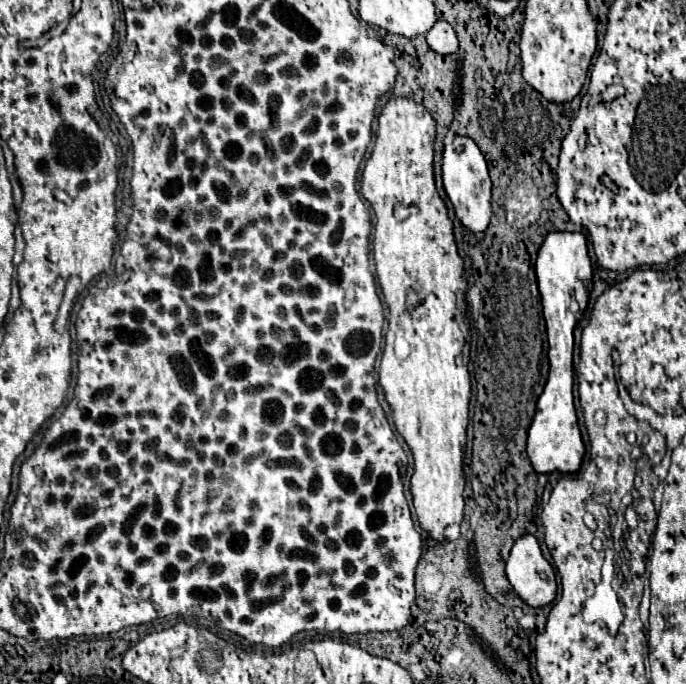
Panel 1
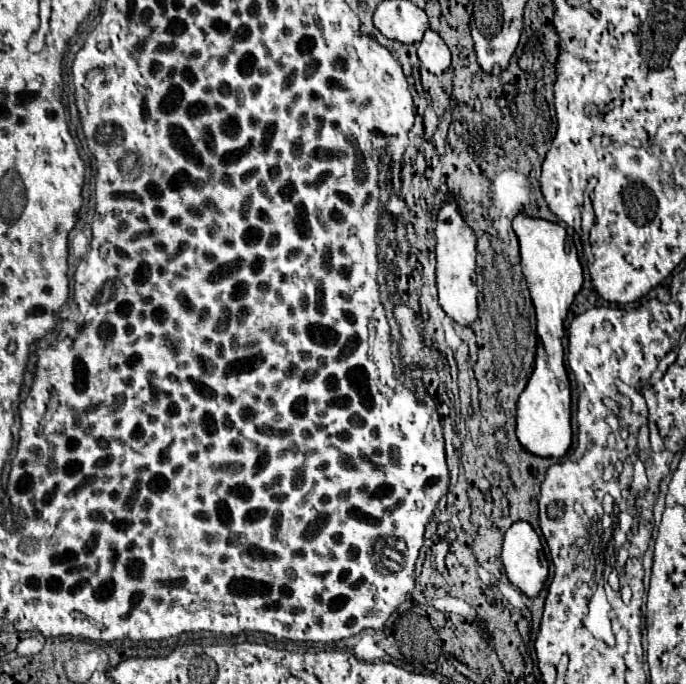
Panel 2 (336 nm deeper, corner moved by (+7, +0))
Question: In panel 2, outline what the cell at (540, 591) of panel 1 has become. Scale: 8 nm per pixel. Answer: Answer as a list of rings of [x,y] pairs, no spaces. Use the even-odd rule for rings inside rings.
[[[527,521],[513,523],[503,541],[501,561],[509,581],[527,597],[537,597],[549,573],[539,535]]]

